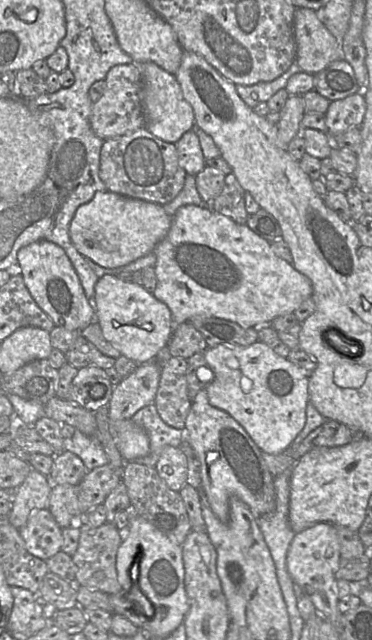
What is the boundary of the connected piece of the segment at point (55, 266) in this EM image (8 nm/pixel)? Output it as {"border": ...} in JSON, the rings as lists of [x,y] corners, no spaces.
{"border":[[[37,241],[21,248],[17,253],[17,261],[25,286],[55,326],[82,331],[91,323],[94,311],[70,259],[61,247],[50,241]]]}

